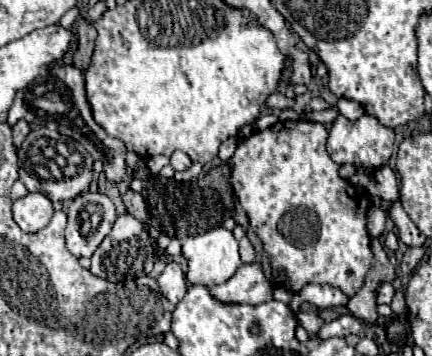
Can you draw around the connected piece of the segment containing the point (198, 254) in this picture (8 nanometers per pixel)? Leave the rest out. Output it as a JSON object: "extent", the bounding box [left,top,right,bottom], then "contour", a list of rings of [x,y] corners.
{"extent":[183,228,243,288],"contour":[[[213,228],[209,232],[205,232],[205,234],[183,238],[183,256],[185,256],[187,264],[189,264],[187,280],[193,286],[207,286],[207,288],[227,282],[237,272],[237,268],[243,264],[241,258],[239,258],[237,240],[225,228]]]}

